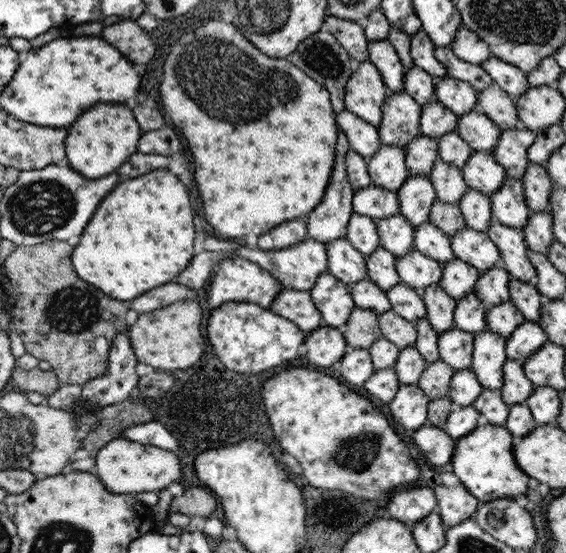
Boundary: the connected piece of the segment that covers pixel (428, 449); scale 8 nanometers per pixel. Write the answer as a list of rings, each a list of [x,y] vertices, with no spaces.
[[[422,425],[414,430],[412,440],[420,452],[430,460],[430,464],[438,467],[448,464],[454,450],[455,440],[450,438],[443,429]]]

